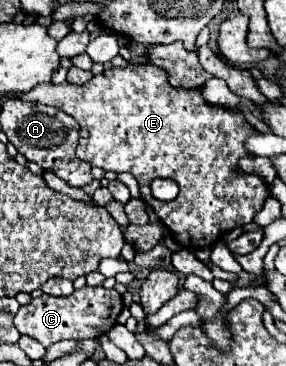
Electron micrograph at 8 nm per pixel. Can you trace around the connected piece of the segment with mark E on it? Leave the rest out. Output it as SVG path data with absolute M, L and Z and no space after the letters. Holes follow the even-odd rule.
M128 64L126 68L110 68L102 74L94 76L84 86L74 86L70 82L64 84L42 84L30 90L30 94L18 94L20 100L40 102L48 106L56 106L66 114L74 116L80 124L80 144L76 148L78 158L100 166L112 172L130 172L140 186L142 200L154 210L160 222L170 230L170 234L188 250L214 246L226 232L236 226L244 226L252 222L254 214L262 208L268 186L262 178L254 174L238 174L236 164L246 156L244 138L248 132L256 130L246 122L242 112L230 112L222 106L210 106L202 100L198 90L182 90L172 88L168 84L168 76L154 64ZM154 178L172 178L180 186L180 194L172 202L160 202L150 192L150 182Z

